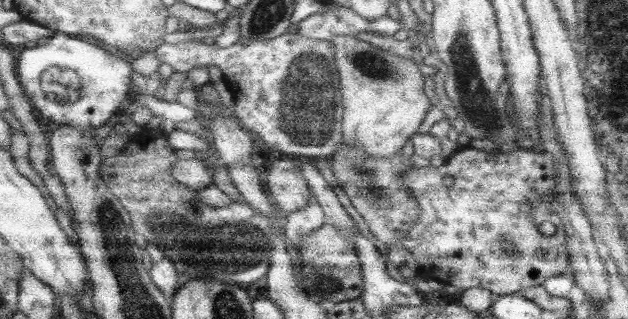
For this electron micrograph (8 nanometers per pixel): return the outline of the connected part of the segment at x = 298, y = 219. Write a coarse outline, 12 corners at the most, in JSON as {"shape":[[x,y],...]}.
{"shape":[[310,196],[303,210],[288,214],[286,238],[298,244],[324,225],[324,212]]}

